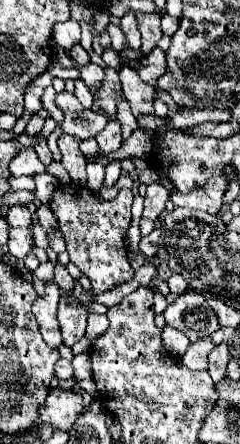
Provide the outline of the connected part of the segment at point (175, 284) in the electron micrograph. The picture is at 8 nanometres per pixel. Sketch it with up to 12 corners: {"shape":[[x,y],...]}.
{"shape":[[172,274],[168,288],[172,294],[184,294],[188,282],[180,274]]}

